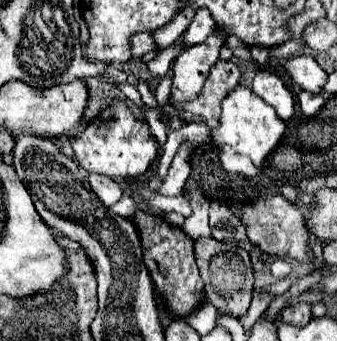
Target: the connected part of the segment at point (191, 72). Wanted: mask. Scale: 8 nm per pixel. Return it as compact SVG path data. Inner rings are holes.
M218 29L216 35L210 35L204 43L198 43L182 51L174 61L172 91L168 103L186 103L198 97L202 85L218 61L218 51L224 45L224 31Z

